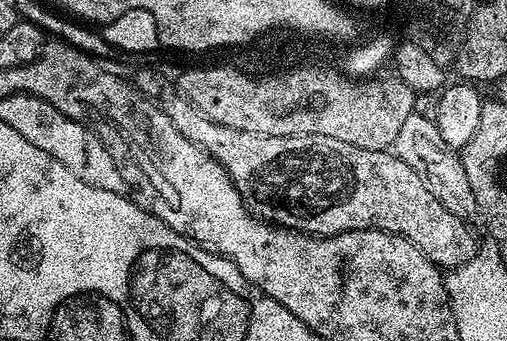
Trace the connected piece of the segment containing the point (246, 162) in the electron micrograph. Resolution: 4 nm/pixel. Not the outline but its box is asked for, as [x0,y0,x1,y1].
[135,66,478,269]

